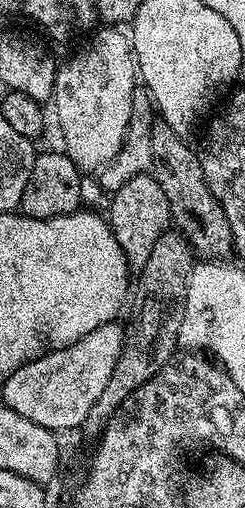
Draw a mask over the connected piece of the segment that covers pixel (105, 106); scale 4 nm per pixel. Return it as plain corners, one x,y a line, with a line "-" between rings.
97,28
66,63
55,72
52,106
56,109
65,154
84,173
109,166
121,151
130,124
138,81
133,44
121,28

